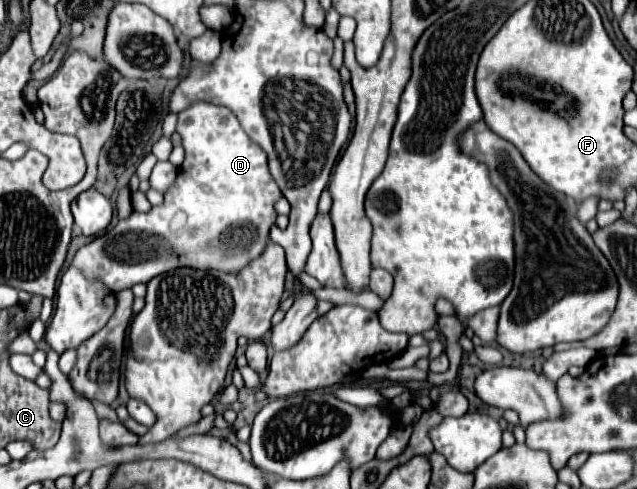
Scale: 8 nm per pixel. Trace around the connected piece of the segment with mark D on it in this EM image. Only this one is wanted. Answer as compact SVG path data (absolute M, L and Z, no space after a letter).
M195 102L179 112L177 132L183 140L185 160L179 166L173 186L165 192L165 202L161 206L153 206L145 214L133 212L131 218L119 220L115 228L79 248L73 258L73 266L77 266L87 278L97 278L115 292L139 282L147 284L151 278L179 266L237 274L243 266L247 266L247 262L255 260L269 242L269 228L277 218L275 202L281 198L281 190L271 178L267 154L243 132L237 116L225 106Z

